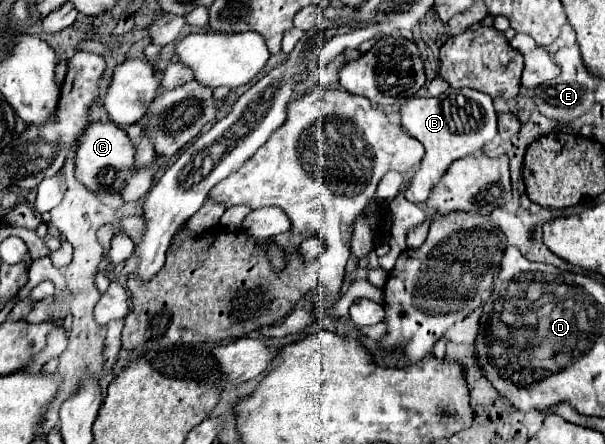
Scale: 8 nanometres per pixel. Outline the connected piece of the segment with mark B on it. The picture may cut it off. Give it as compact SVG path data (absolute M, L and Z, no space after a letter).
M447 88L441 96L435 98L411 98L401 106L399 114L401 126L425 146L425 156L405 190L405 198L413 204L423 204L429 198L433 184L441 180L451 162L481 150L481 146L497 134L497 114L491 96L469 88Z

